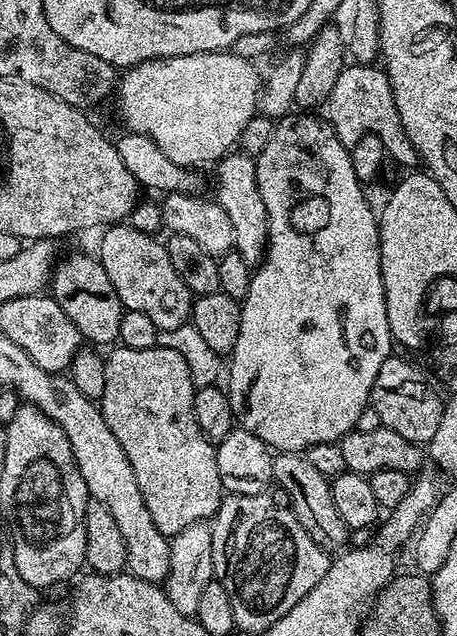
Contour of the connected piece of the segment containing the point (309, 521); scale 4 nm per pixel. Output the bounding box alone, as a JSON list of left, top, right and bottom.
[273,451,351,553]

